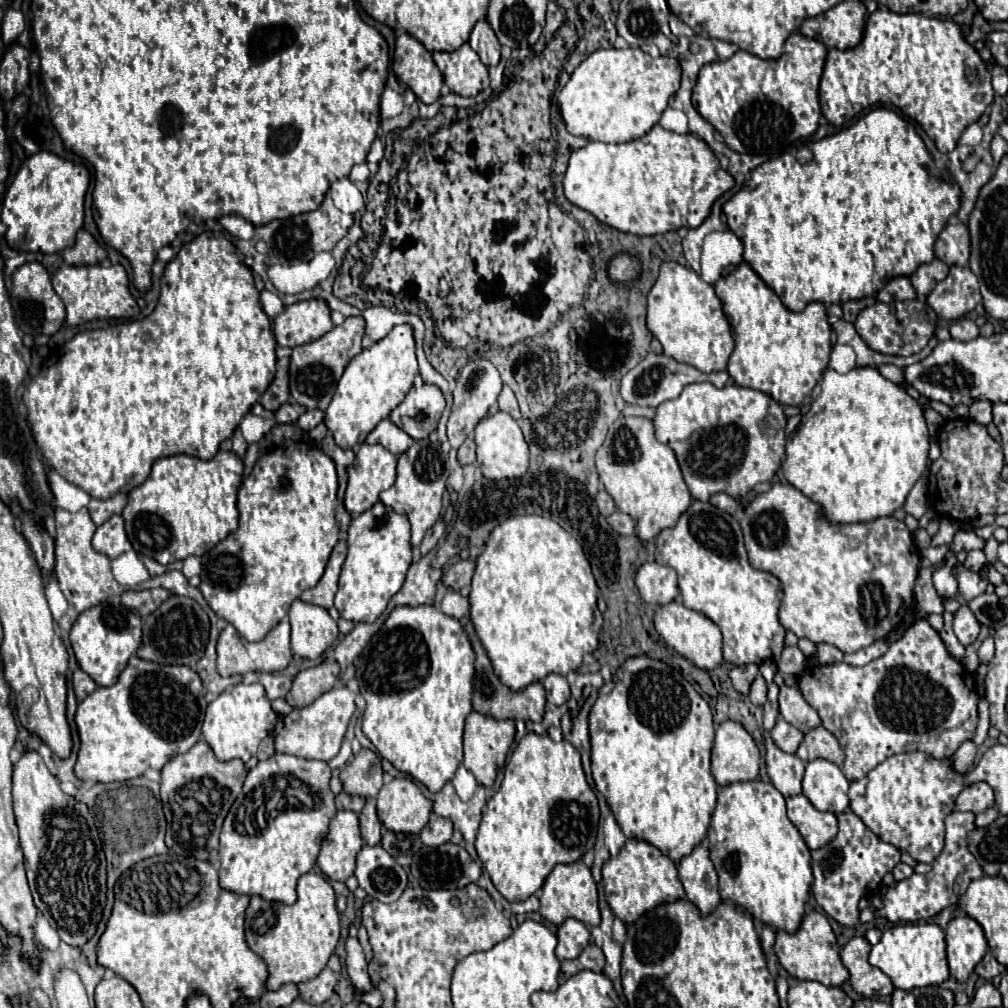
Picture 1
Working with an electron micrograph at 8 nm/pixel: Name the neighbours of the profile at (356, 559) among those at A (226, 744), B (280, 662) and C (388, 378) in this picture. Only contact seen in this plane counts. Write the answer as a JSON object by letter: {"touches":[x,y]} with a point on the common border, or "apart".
{"A":"apart","B":"apart","C":"apart"}

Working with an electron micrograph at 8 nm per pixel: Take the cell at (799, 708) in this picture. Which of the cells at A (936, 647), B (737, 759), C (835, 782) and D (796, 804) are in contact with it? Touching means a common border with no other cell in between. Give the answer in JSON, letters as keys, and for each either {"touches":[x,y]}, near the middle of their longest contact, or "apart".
{"A":{"touches":[809,704]},"B":"apart","C":"apart","D":"apart"}

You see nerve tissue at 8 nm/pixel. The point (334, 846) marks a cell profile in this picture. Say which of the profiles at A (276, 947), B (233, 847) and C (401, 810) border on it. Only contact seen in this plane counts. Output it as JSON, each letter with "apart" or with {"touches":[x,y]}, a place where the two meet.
{"A":{"touches":[322,874]},"B":{"touches":[323,839]},"C":"apart"}

